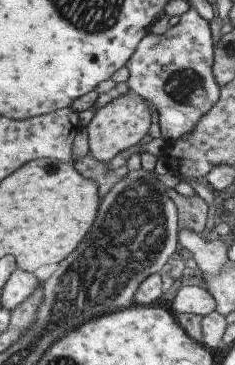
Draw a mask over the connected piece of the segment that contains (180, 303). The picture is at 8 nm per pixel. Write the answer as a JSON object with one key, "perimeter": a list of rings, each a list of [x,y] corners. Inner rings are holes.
{"perimeter":[[[183,286],[175,291],[171,312],[192,313],[203,317],[215,310],[215,302],[210,293],[198,286]]]}

